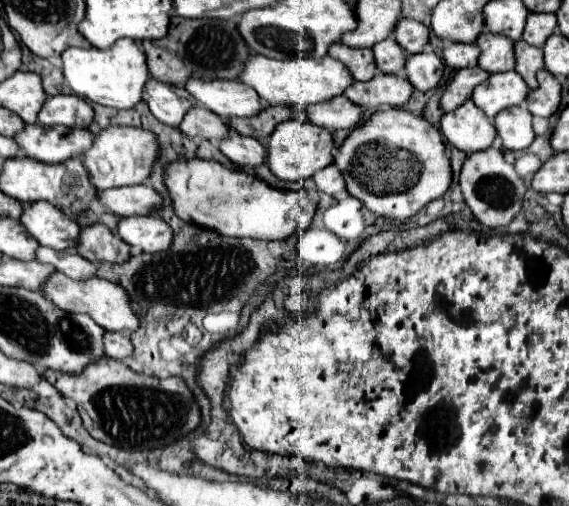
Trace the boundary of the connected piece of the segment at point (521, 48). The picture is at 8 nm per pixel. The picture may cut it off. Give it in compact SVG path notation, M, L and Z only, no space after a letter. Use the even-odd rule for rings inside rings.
M524 40L514 42L514 54L516 54L516 72L524 78L528 88L536 88L536 72L542 68L542 50L536 46L526 44Z

